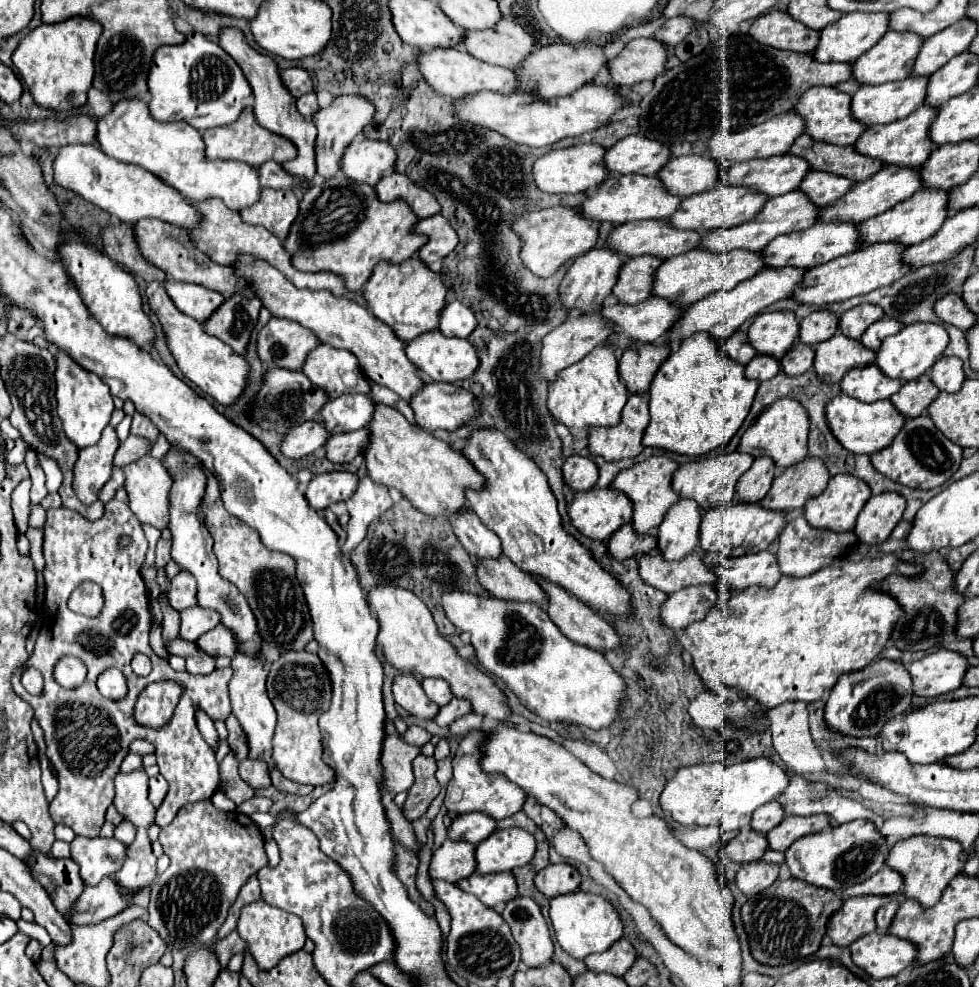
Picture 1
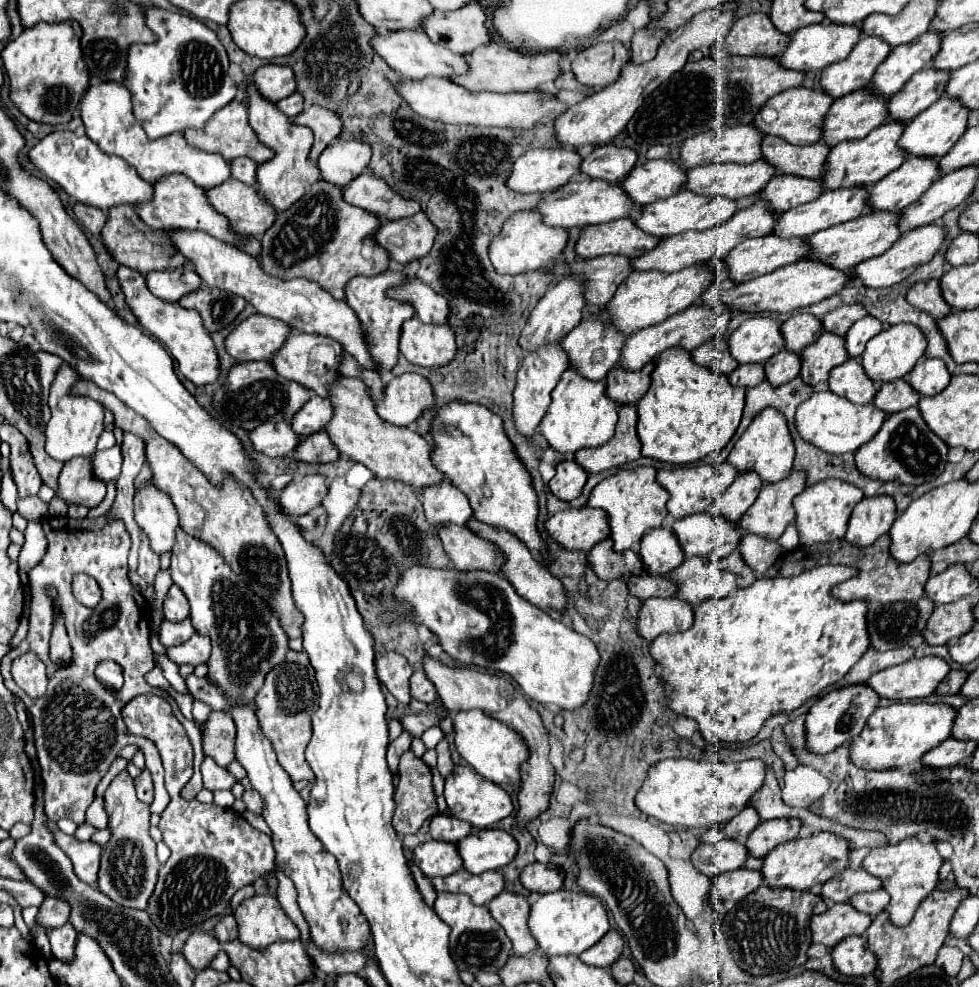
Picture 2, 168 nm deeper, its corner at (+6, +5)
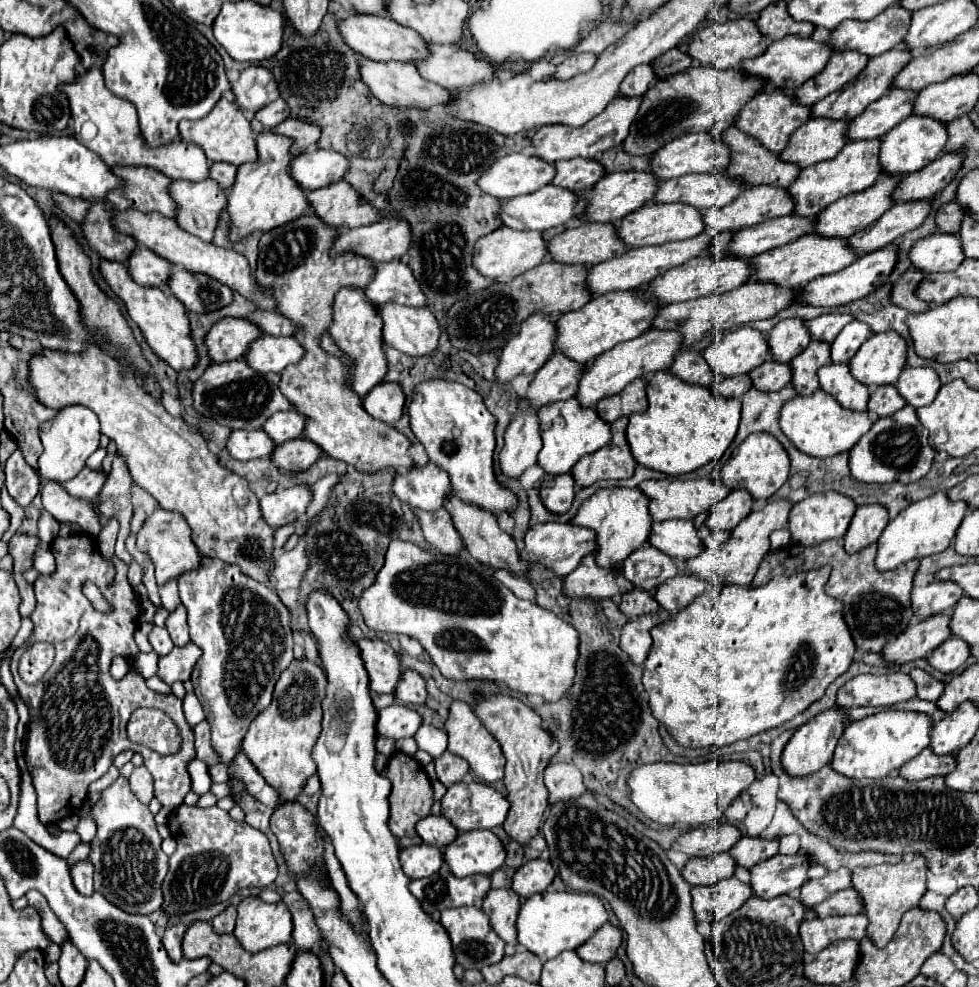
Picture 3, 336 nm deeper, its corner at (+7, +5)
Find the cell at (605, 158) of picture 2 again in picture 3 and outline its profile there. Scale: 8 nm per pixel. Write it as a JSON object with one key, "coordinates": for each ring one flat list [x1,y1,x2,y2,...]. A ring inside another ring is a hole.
{"coordinates":[[574,159,574,161,556,161,556,175,550,181,556,187,580,193,582,189,590,189,598,179,604,177,604,169,594,159]]}

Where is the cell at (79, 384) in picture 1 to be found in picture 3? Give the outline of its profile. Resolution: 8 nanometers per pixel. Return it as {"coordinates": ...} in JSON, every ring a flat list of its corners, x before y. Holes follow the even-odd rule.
{"coordinates":[[70,405,60,409,50,421,42,423,40,427,40,439,44,445,44,451,38,459,38,473,46,481,64,483,72,479,86,463,86,459,98,449,100,441,100,425,94,411,82,405]]}

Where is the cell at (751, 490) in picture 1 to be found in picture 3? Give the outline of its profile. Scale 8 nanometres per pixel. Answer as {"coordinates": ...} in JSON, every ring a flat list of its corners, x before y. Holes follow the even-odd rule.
{"coordinates":[[744,489,732,491,724,501,710,507,710,515,704,523,710,531,732,531,754,507,754,499]]}

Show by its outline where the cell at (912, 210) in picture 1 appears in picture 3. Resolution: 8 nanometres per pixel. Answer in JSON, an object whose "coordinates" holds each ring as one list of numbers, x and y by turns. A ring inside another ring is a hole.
{"coordinates":[[810,233,782,247,756,255,752,259,754,259,754,269,758,269,758,273,754,273,754,281,758,283,774,281,774,285,780,285,780,287,802,287,820,275,828,275,828,273,836,273,844,269,846,265,856,261,856,255,846,245,846,239,838,239,838,237,826,239,826,237,818,237]]}

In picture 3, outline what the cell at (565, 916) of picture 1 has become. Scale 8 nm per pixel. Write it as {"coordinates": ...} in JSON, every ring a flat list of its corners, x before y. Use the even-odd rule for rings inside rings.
{"coordinates":[[544,891,544,893,528,897,526,903,520,907,518,921,516,921,518,943,524,949,538,955,542,961,548,961,566,949,580,947,606,921,608,921,608,913,606,913,604,903,600,897,592,893]]}

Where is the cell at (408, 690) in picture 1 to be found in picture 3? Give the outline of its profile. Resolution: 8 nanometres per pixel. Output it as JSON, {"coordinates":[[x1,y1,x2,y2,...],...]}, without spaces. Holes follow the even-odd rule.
{"coordinates":[[360,639,356,645,368,671,370,689,376,693,394,693,402,673,396,651,380,639]]}

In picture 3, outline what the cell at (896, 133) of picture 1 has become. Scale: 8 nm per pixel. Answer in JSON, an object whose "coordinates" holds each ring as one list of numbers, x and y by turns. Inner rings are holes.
{"coordinates":[[880,139,852,141,852,143,846,143,834,159,802,169,800,175,796,177,794,185,790,185,786,189,786,193,790,193,790,197,794,197,794,213,798,213,800,217,814,217,814,215,818,215,818,211,826,209,830,203,838,201,840,197,860,193,860,191,872,187,874,181,880,177,878,151,880,151]]}

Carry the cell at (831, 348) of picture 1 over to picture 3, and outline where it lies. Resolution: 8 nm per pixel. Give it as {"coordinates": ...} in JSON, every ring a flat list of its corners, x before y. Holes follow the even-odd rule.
{"coordinates":[[810,341,810,345,790,361,792,387,798,391,798,395,812,395,814,391,818,391,820,383,816,371,822,365,830,363,830,345,822,341]]}

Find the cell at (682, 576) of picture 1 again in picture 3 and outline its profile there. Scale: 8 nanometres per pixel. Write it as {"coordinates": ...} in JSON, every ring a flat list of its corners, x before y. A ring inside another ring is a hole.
{"coordinates":[[634,589,626,595,622,595,622,599,618,603,618,609,628,619,636,619,636,617,642,617,642,615,654,615,660,609,660,605,654,601,654,597,648,591]]}

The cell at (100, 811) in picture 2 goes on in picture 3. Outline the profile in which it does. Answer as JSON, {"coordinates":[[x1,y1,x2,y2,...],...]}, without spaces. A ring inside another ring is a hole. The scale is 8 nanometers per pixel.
{"coordinates":[[86,815,86,817,82,817,82,821,78,823,76,831,78,831,82,843,88,843,88,841,94,837,94,833,96,833,96,825,94,825,94,821]]}

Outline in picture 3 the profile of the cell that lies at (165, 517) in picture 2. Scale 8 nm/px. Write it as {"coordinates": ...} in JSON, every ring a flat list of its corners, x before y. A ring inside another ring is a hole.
{"coordinates":[[156,509,152,515,146,517,140,533,138,533,138,549,146,551,156,567,156,581,158,585,166,585,170,579,178,579,182,573,198,569,202,561,192,537,190,527,182,519,180,513,172,513,166,509]]}

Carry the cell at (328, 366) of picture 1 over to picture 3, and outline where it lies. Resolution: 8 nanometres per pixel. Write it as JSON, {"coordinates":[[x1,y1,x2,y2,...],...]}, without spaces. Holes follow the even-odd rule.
{"coordinates":[[262,335,254,345,250,345,250,353,246,353,246,363,258,373,280,373,286,365,298,363,302,359,302,347,294,337,270,337]]}

